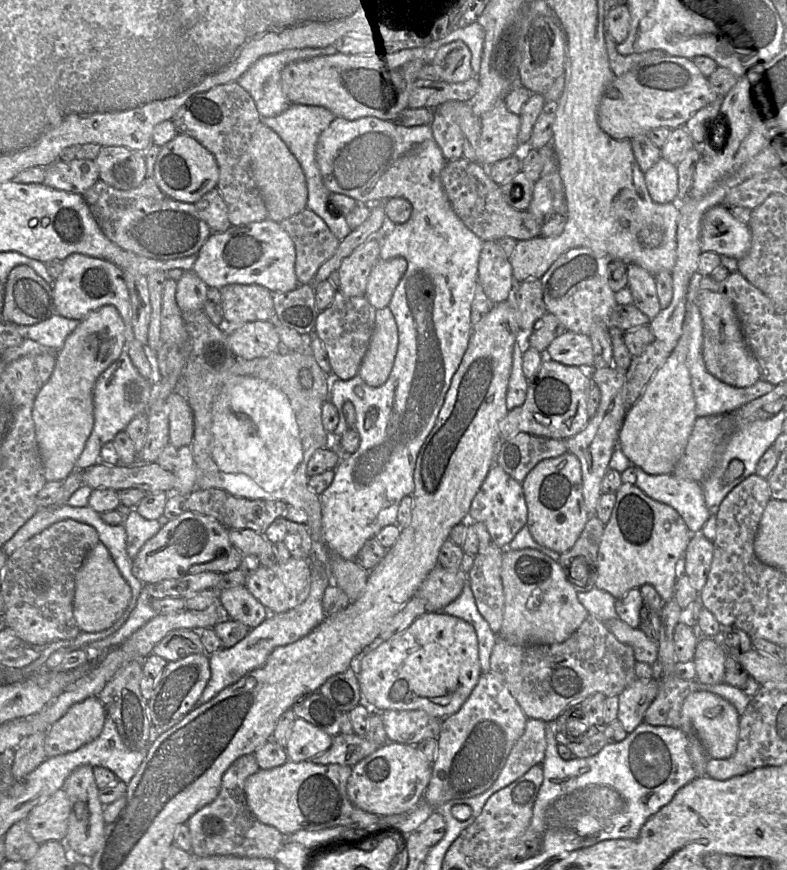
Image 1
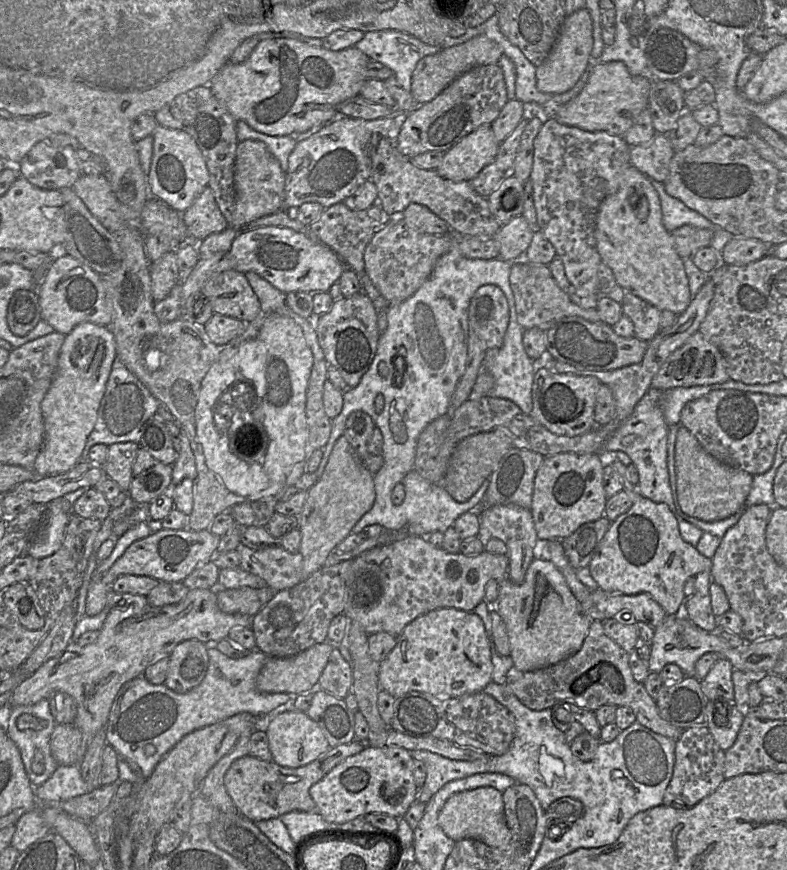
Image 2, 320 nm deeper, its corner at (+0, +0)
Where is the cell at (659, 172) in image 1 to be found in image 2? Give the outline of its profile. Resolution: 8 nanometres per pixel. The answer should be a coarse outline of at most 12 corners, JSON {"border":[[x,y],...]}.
{"border":[[667,134],[630,146],[630,163],[664,183],[674,152]]}

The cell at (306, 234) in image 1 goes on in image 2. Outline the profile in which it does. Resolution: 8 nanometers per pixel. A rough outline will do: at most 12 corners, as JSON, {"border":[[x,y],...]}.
{"border":[[376,203],[326,208],[310,233],[346,267],[365,272],[364,252],[390,219]]}

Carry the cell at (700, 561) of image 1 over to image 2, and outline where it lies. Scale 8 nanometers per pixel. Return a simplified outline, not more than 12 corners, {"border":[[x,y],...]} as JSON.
{"border":[[710,572],[695,577],[695,592],[681,605],[699,628],[716,632]]}

